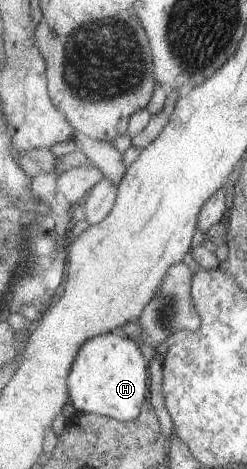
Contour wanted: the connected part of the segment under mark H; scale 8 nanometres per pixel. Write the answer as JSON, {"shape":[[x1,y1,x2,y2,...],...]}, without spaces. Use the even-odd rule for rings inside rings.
{"shape":[[119,330,87,340,76,355,69,374,69,391,77,411,106,415,128,422,138,418,148,400,150,364,140,348,140,340,128,338]]}

